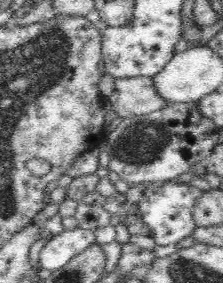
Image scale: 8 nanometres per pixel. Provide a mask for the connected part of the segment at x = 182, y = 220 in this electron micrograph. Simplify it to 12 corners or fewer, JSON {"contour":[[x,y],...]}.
{"contour":[[150,182],[138,208],[156,245],[190,236],[191,184]]}

